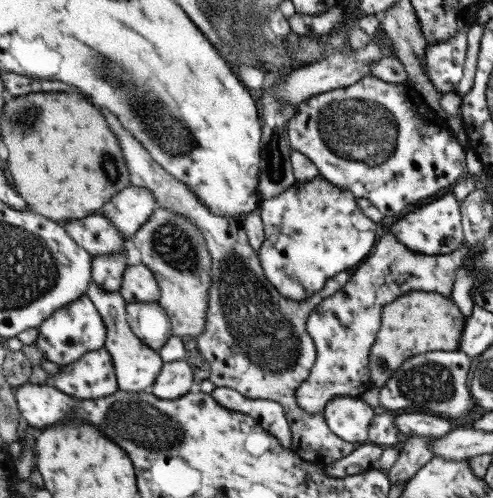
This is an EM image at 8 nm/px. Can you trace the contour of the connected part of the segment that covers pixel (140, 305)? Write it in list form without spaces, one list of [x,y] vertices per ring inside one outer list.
[[[158,301],[127,303],[125,309],[132,333],[149,348],[158,351],[171,338],[169,316]]]

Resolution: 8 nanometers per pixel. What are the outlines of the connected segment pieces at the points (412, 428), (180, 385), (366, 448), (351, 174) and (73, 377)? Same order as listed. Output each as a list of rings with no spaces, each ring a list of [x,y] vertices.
[[[413,412],[403,413],[394,418],[400,432],[409,437],[413,435],[443,437],[452,430],[450,419],[442,416]]]
[[[184,359],[165,362],[149,391],[164,400],[176,400],[190,392],[193,370]]]
[[[364,442],[357,444],[355,449],[340,460],[334,461],[325,467],[325,471],[330,478],[346,478],[360,474],[363,470],[369,469],[376,465],[384,446]]]
[[[371,74],[344,88],[329,90],[301,102],[287,123],[289,144],[307,156],[333,185],[352,191],[357,199],[370,200],[385,217],[400,218],[422,200],[432,200],[442,188],[467,174],[467,146],[451,131],[447,121],[429,107],[419,92],[406,83],[384,82]]]
[[[105,347],[87,352],[76,362],[61,367],[49,384],[64,394],[92,400],[110,396],[119,389],[114,363]]]

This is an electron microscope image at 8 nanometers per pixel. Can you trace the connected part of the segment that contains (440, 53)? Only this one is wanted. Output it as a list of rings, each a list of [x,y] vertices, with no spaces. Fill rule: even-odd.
[[[466,29],[436,44],[428,44],[425,52],[427,75],[440,94],[457,90],[466,58]]]

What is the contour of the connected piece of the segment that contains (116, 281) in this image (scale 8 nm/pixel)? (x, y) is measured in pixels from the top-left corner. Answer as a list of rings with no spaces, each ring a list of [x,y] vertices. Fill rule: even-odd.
[[[128,251],[121,253],[91,257],[91,281],[107,291],[119,291],[123,282],[124,272],[130,265]]]

